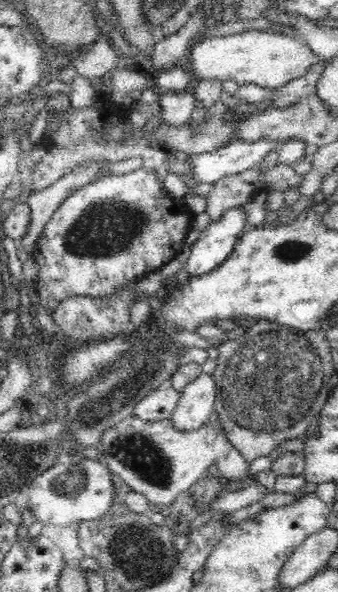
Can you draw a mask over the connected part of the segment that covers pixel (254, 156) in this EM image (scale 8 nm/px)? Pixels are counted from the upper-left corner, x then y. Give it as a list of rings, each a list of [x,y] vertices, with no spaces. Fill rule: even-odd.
[[[240,139],[234,140],[230,142],[228,145],[224,147],[218,147],[218,149],[214,149],[214,151],[206,151],[206,153],[198,153],[198,155],[190,155],[189,164],[191,165],[191,174],[189,174],[189,178],[191,179],[192,176],[199,182],[199,183],[216,183],[218,179],[222,179],[222,177],[226,175],[234,175],[238,173],[242,173],[246,171],[246,169],[252,169],[254,165],[261,165],[266,159],[266,155],[272,151],[272,149],[280,149],[282,145],[284,145],[286,140],[270,140],[270,139],[259,139],[255,142],[244,142]]]

